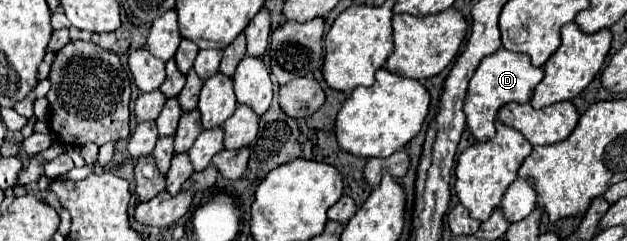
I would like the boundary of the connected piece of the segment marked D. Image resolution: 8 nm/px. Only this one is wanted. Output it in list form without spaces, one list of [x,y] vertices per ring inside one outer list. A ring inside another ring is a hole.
[[[500,48],[492,56],[484,58],[470,80],[468,94],[464,100],[466,124],[468,124],[470,134],[476,138],[476,142],[486,142],[496,134],[494,120],[496,120],[498,110],[504,104],[530,102],[530,96],[540,80],[542,80],[542,68],[532,66],[530,58],[526,54],[516,54],[516,52],[508,52],[506,48]]]

